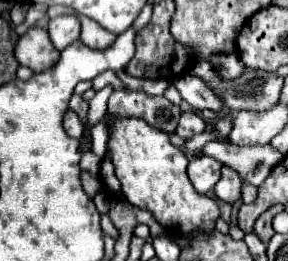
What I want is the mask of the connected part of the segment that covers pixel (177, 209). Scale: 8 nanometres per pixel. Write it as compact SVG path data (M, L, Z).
M110 115L108 119L112 131L108 141L108 155L112 155L116 177L122 183L122 195L128 199L128 203L150 211L164 229L174 229L174 233L212 233L216 219L220 217L220 209L214 199L200 195L192 187L186 175L188 157L182 153L182 149L174 147L168 141L168 135L156 131L156 127L150 127L148 123L144 123L144 119L116 119Z

